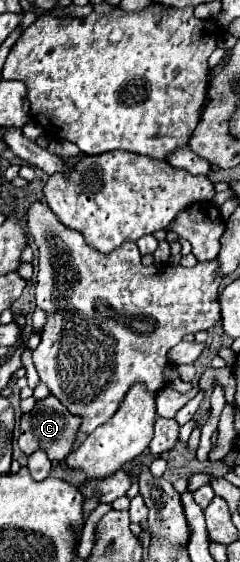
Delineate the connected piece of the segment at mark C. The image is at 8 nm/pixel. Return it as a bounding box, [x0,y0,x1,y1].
[18,396,82,460]

